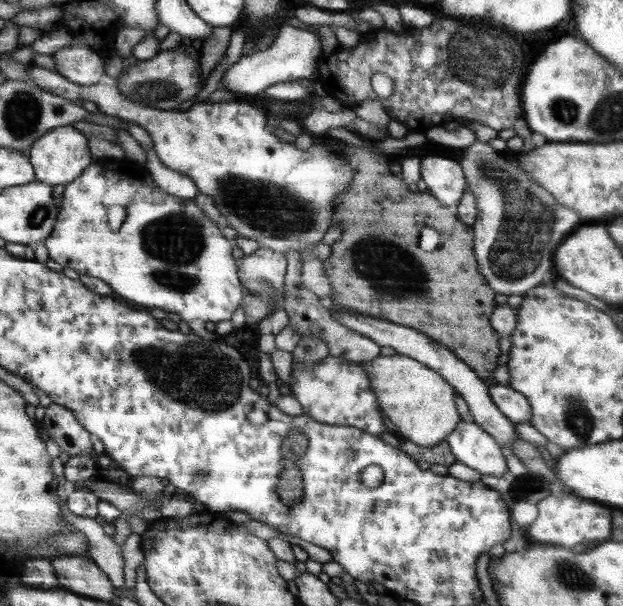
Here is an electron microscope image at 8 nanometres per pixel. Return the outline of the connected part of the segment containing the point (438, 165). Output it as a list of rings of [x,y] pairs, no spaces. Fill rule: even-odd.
[[[443,154],[421,156],[421,178],[426,182],[426,192],[447,207],[458,206],[463,192],[468,188],[462,165]]]

